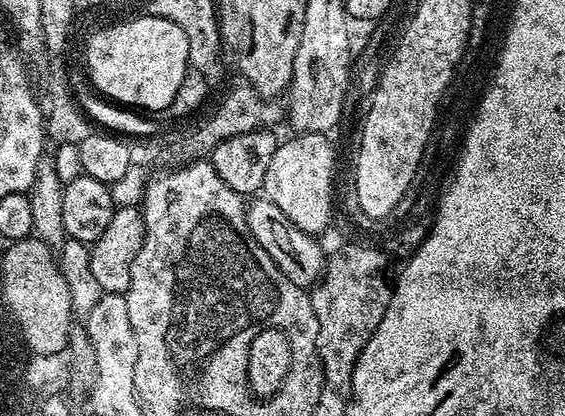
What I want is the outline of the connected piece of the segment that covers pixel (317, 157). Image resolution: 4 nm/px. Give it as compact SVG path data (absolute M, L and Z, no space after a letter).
M302 132L300 134L290 135L290 140L282 139L275 150L275 158L271 158L271 166L267 169L267 178L263 189L264 195L299 230L310 234L321 234L325 227L330 227L331 217L334 215L333 210L333 144L329 141L330 137L324 132Z

